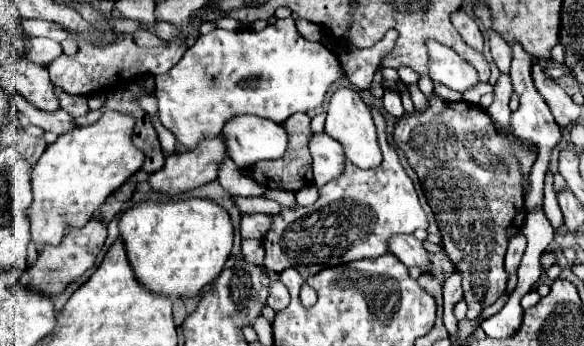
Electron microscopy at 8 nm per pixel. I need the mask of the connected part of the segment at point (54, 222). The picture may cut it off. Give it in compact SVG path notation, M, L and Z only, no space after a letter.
M105 111L93 125L75 127L47 147L31 171L33 203L29 207L29 221L31 241L37 249L45 243L61 243L63 219L69 225L83 227L101 203L143 167L145 155L131 143L133 129L135 117L119 111Z

